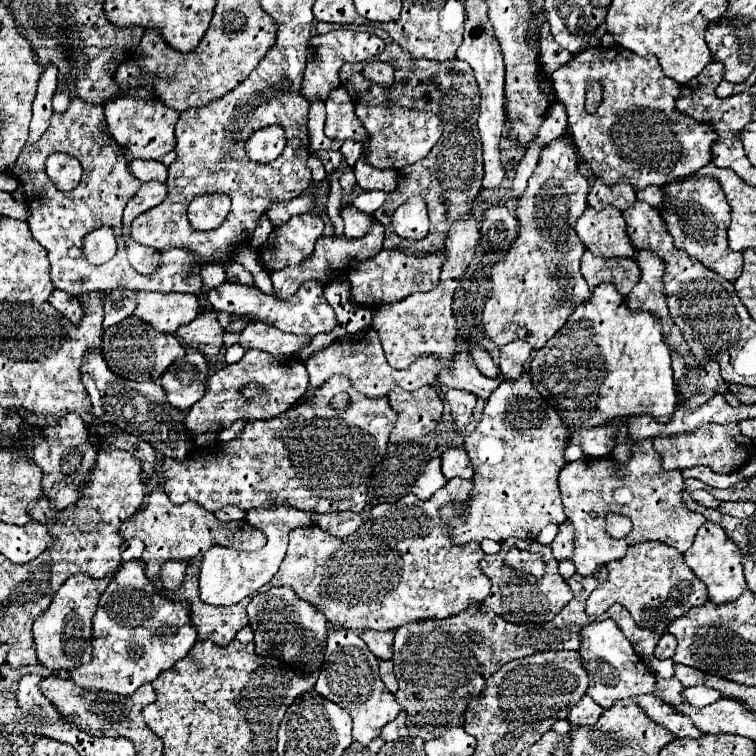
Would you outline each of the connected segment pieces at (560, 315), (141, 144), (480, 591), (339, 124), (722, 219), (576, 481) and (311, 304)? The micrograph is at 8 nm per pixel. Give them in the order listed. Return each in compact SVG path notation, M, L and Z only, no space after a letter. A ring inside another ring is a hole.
M565 131L561 137L553 139L547 149L541 153L539 165L535 173L529 177L529 185L519 199L517 205L517 219L519 219L519 235L513 241L511 249L507 251L505 259L499 261L491 269L491 283L493 293L489 301L483 307L483 333L487 339L491 339L497 347L503 347L511 343L513 339L527 341L533 349L541 349L567 321L567 317L573 313L577 303L589 301L591 289L585 283L583 275L579 273L579 261L585 251L585 245L581 245L581 239L577 239L575 233L575 221L583 215L587 209L587 195L589 195L589 183L577 169L577 157L573 147L565 141L569 131Z
M111 99L105 103L105 119L113 139L127 149L131 159L159 159L175 149L175 123L179 113L165 107L159 99Z
M455 477L433 499L419 501L411 493L395 503L379 503L367 521L347 537L335 537L319 527L295 529L281 569L269 587L291 587L297 597L321 611L335 629L393 631L415 619L445 619L473 601L489 595L491 581L479 563L485 557L479 543L455 545L439 509L453 503L463 507L473 481Z
M337 87L329 93L327 101L327 123L325 123L325 135L331 139L355 139L355 141L367 141L365 129L355 117L353 101L349 93L343 87Z
M683 179L663 187L665 201L661 215L667 231L675 239L675 247L685 249L691 257L701 261L707 269L719 273L727 281L735 281L743 271L743 253L731 251L727 245L727 227L731 221L730 206L715 179ZM669 203L669 207L667 207Z
M651 439L637 441L633 445L633 457L625 467L617 467L607 457L601 457L601 459L581 457L579 461L567 463L565 469L559 475L559 489L561 489L561 495L563 495L563 505L565 505L567 519L575 527L575 553L573 553L571 561L575 565L577 573L581 573L581 575L591 575L595 571L595 567L607 565L609 561L615 561L615 559L621 559L627 553L629 547L633 547L637 543L643 543L643 541L661 541L661 543L667 543L667 545L679 549L681 553L685 553L687 547L691 547L697 529L707 521L701 513L691 511L683 505L685 479L683 479L681 471L665 471L661 467L661 457L653 451ZM609 511L623 513L633 521L633 531L627 537L613 539L613 537L607 535L605 515Z
M313 281L303 283L299 287L299 291L287 301L275 299L273 295L267 295L257 287L245 287L239 283L223 283L209 291L209 301L215 309L229 311L229 313L253 313L255 317L259 317L259 321L275 325L281 331L295 333L295 335L311 335L313 337L317 333L327 333L337 325L335 311L323 297L323 287Z

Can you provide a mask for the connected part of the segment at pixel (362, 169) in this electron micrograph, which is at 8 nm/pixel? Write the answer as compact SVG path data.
M359 157L357 165L355 165L355 177L357 177L357 185L361 189L381 189L381 191L393 191L395 189L395 177L397 173L391 169L373 169L365 157Z

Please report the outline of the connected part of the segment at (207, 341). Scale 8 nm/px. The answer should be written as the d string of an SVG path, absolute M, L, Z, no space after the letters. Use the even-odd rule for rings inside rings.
M215 311L199 313L189 325L179 327L179 337L189 347L203 353L209 361L221 353L223 347L223 327L217 323Z

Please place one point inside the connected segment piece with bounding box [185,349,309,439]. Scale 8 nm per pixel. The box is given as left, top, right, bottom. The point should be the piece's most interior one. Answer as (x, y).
(284, 379)

